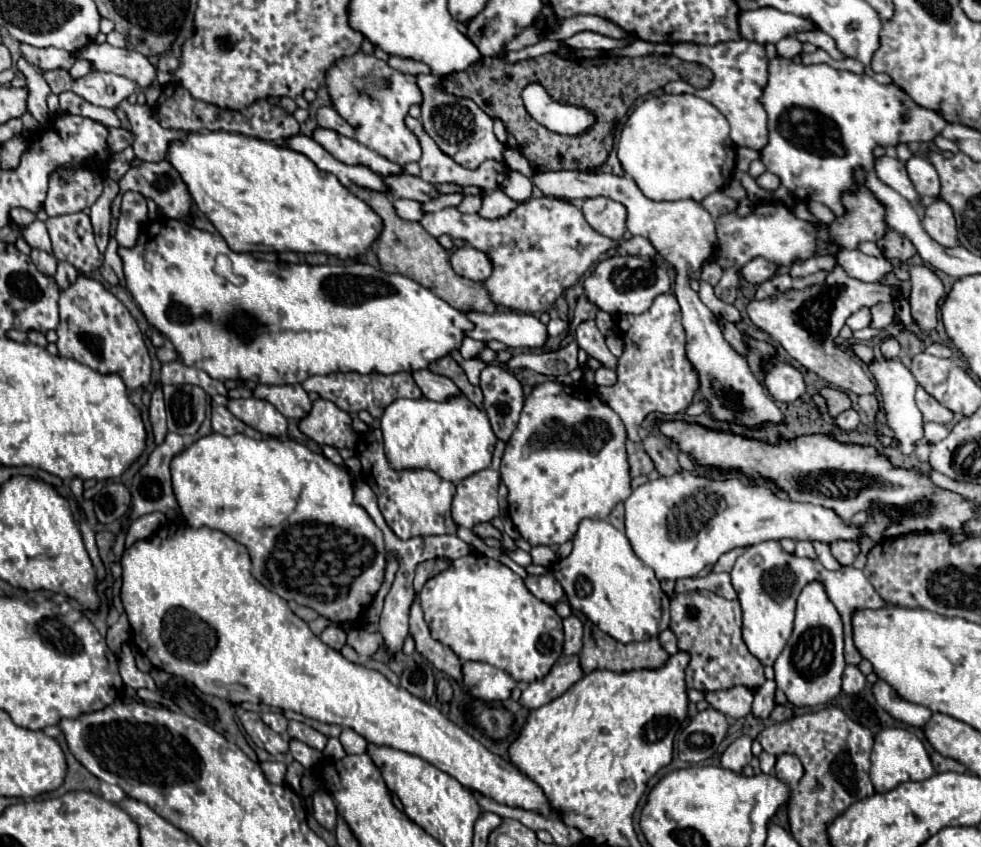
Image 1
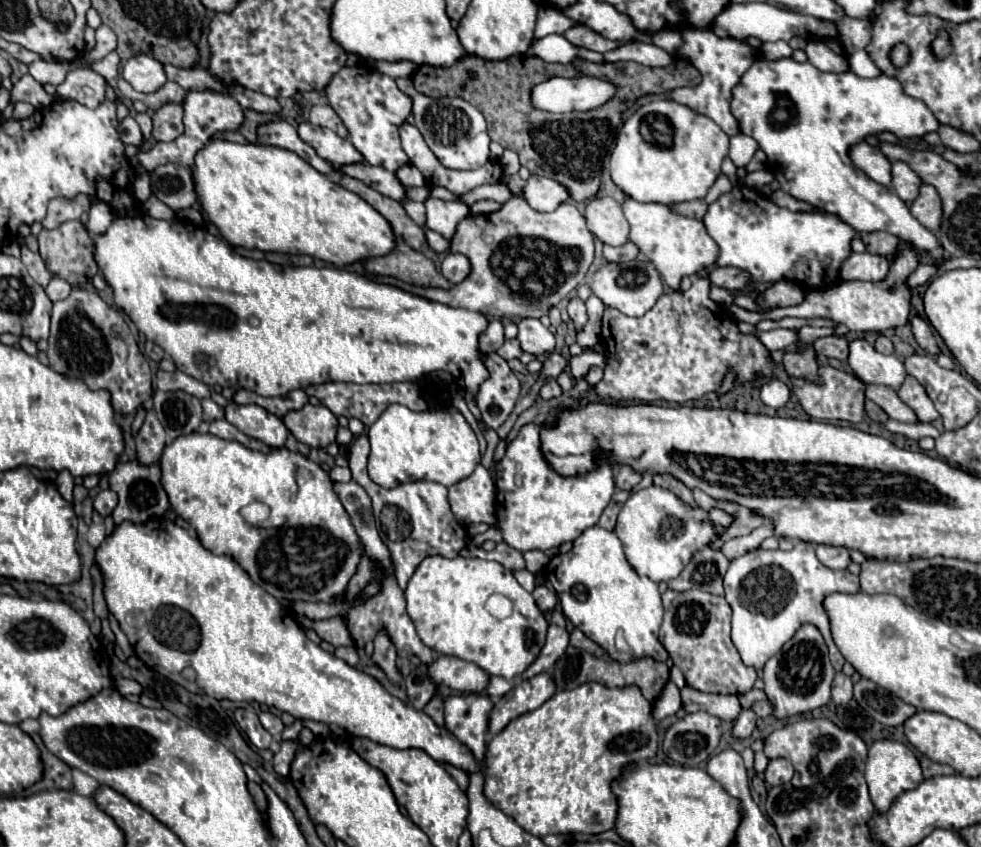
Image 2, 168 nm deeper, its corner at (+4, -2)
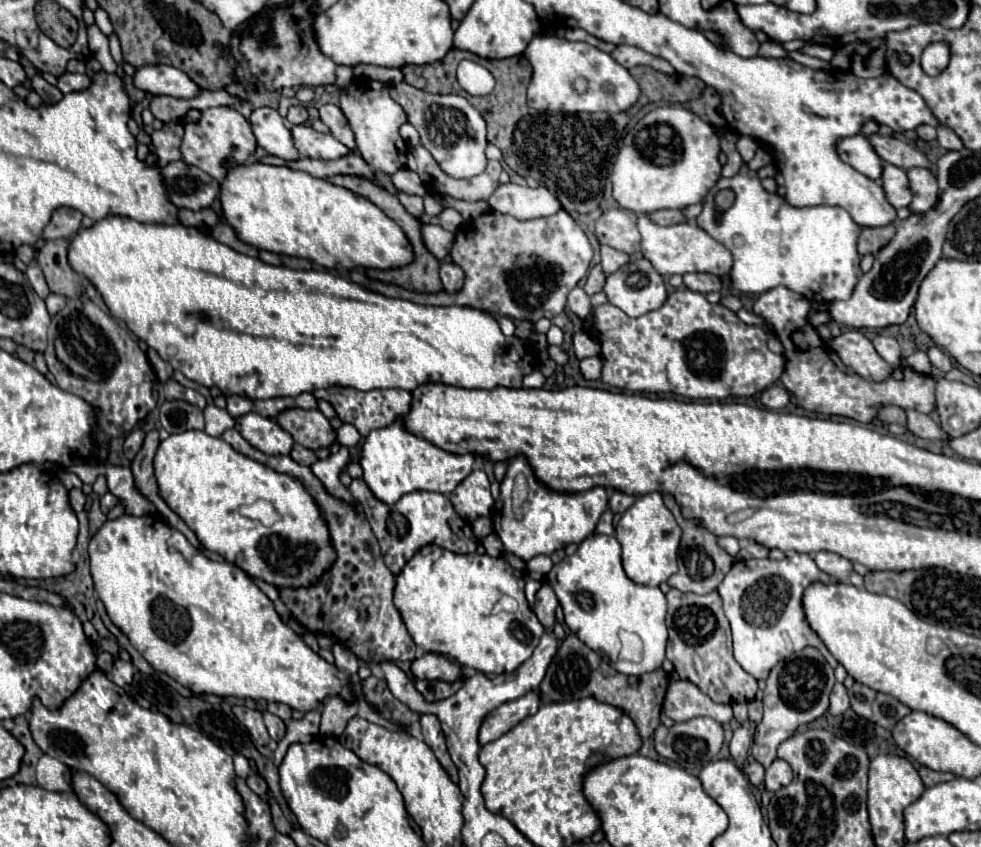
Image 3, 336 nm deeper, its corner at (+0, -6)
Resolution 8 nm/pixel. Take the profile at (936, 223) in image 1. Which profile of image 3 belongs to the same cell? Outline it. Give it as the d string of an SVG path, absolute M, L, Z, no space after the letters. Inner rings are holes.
M911 168L907 170L907 176L909 176L909 186L913 190L913 202L909 208L915 214L933 210L939 198L939 186L937 186L935 174L925 168Z

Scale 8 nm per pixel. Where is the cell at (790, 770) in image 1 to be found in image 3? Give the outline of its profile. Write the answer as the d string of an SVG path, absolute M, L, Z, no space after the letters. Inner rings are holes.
M775 760L767 770L765 770L765 786L767 790L777 792L779 788L787 786L793 780L793 772L791 766L785 760Z

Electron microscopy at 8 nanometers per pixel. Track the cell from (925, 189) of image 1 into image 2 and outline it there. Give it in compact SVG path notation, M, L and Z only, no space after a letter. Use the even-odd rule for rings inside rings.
M893 162L891 176L893 176L891 186L903 202L911 202L913 198L917 198L921 178L917 174L913 174L913 170L905 162Z

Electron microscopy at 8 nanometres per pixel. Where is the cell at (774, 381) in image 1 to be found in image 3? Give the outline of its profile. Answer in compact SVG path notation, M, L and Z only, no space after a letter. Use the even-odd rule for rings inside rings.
M779 384L769 386L769 388L763 390L763 394L761 394L761 402L763 402L767 408L771 408L771 410L781 410L781 408L785 408L785 406L789 404L789 392L787 392L783 386L779 386Z

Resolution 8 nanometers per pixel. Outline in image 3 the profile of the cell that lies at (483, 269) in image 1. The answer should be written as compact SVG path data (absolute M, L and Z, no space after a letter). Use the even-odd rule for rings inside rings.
M447 262L441 268L441 282L445 286L445 292L459 292L465 280L465 272L461 270L461 266Z

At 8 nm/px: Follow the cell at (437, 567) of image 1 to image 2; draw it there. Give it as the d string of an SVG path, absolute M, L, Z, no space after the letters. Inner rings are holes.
M365 434L357 436L349 448L349 458L351 458L351 474L353 480L365 488L365 492L369 494L371 502L373 502L373 514L379 516L383 506L399 506L403 512L409 514L411 520L411 532L407 538L389 538L383 530L381 530L381 540L387 544L389 552L391 552L391 564L395 570L395 578L399 582L401 588L407 586L407 580L411 578L413 570L419 566L419 562L427 556L433 554L441 554L445 558L455 558L465 546L467 546L467 530L465 526L461 526L448 502L448 488L437 484L437 482L427 482L427 480L419 480L419 482L407 482L407 484L399 484L393 490L385 490L381 486L377 486L375 482L371 482L371 478L367 476L367 456L369 456L369 440Z

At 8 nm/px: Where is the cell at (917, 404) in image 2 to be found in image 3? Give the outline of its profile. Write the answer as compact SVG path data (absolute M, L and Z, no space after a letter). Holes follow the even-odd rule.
M777 286L773 290L763 292L753 304L753 312L765 318L765 322L773 328L773 332L781 338L785 346L783 356L787 360L785 366L787 370L783 372L781 382L795 396L801 408L821 416L847 416L861 424L869 424L875 418L877 408L887 404L895 404L899 408L913 408L923 414L931 414L935 410L935 394L933 394L935 380L927 374L915 372L913 368L899 366L889 380L877 384L857 374L841 372L831 362L827 346L823 344L815 328L807 322L809 310L811 310L809 300L785 286Z

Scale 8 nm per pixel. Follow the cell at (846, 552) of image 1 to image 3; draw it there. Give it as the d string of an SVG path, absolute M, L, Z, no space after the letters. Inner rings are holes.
M817 552L813 558L815 558L817 566L823 572L827 572L831 578L835 578L839 582L849 582L849 574L853 572L853 564L847 558L833 554L833 552Z

